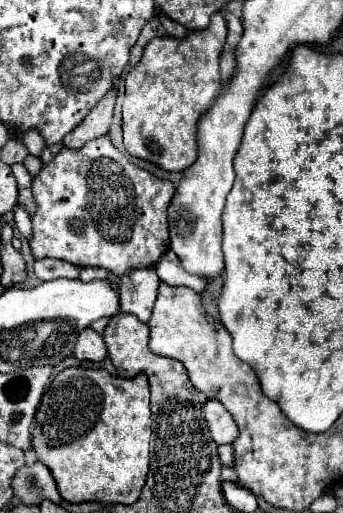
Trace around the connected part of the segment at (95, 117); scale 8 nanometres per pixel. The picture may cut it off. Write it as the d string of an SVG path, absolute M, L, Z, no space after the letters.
M113 87L103 99L99 99L99 103L93 107L93 111L89 111L89 115L83 119L83 123L79 123L69 135L65 135L63 145L77 149L77 147L83 147L85 141L105 135L109 131L109 125L113 119L115 99L117 99L117 89Z

